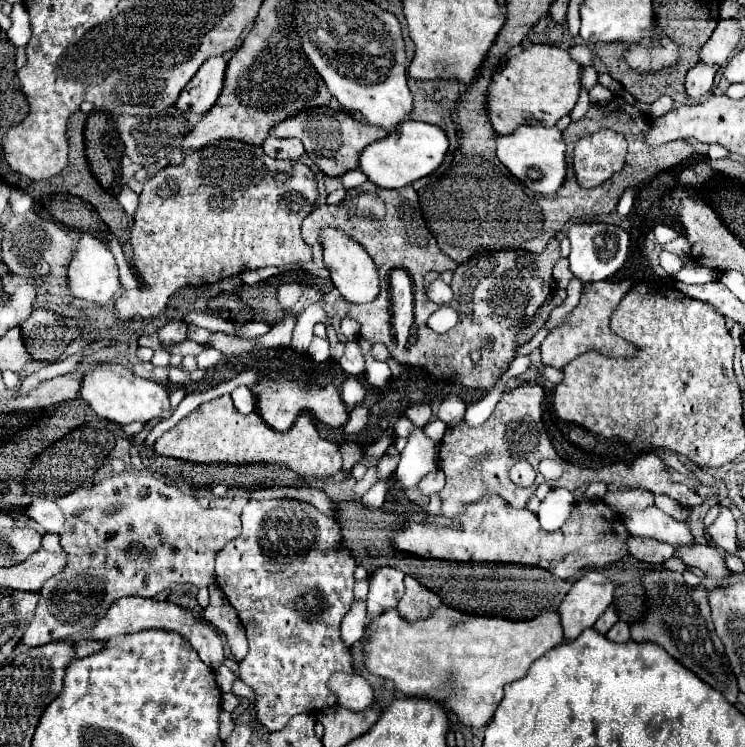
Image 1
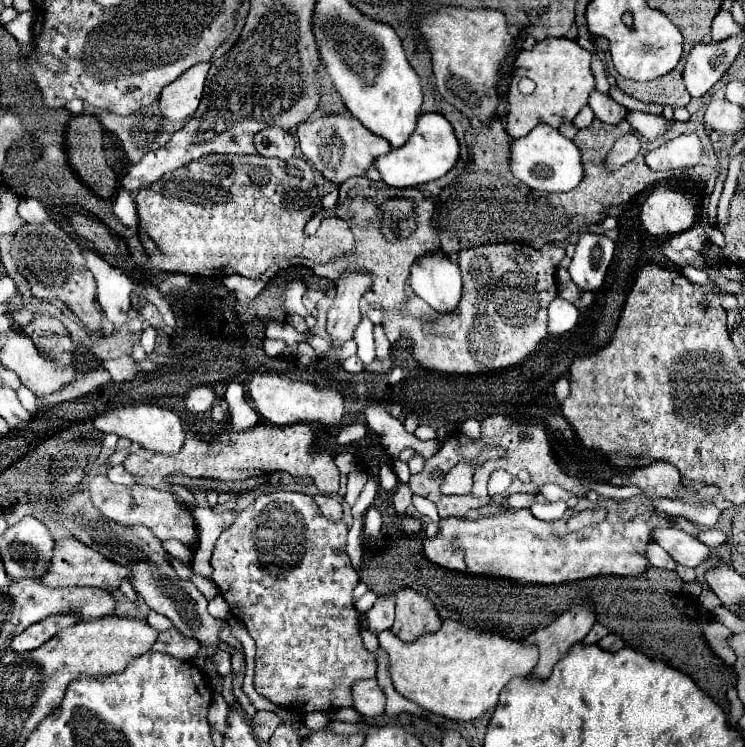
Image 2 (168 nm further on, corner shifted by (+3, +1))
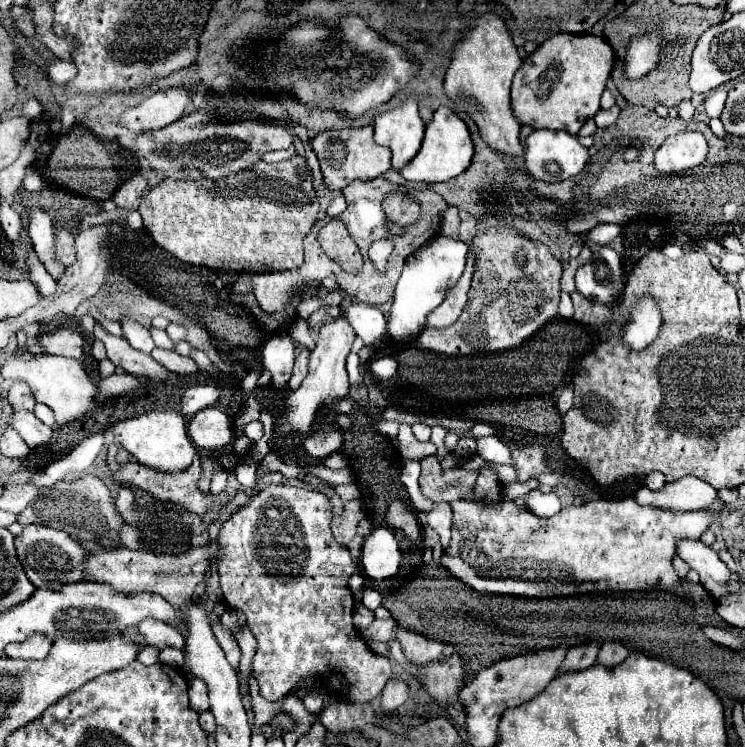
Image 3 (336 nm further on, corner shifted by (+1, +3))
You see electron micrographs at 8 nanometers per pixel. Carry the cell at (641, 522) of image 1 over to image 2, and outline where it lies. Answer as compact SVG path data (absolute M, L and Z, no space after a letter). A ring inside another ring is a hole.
M657 529L653 533L655 543L659 543L679 565L697 567L709 559L711 549L703 545L697 537L687 535L683 529Z

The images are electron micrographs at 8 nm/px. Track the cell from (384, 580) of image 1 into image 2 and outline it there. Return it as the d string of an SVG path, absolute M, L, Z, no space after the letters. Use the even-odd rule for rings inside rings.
M379 597L375 607L371 611L367 611L367 619L369 619L369 631L373 635L379 635L385 629L391 629L393 625L393 613L395 613L395 597Z

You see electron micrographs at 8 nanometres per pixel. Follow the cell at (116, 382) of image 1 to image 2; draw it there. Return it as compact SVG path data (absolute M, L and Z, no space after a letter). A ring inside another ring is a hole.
M137 405L137 407L121 407L121 409L111 409L99 415L93 421L97 431L103 433L115 433L121 439L129 439L133 443L139 443L143 449L155 451L155 453L179 453L185 441L185 431L183 423L177 413L169 409L161 409L155 405Z

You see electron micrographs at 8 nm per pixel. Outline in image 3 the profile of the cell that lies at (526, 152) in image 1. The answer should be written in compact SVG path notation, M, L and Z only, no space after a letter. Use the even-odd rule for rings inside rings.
M537 129L525 139L525 167L527 173L533 179L545 181L545 183L557 183L565 181L569 177L575 177L583 171L589 155L583 145L577 143L577 139L565 131L551 131L551 129Z

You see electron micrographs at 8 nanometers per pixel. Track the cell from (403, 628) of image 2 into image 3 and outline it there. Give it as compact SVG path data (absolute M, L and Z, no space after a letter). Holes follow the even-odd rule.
M397 627L397 639L403 647L403 653L407 659L411 659L413 663L427 663L427 661L435 661L443 655L443 643L425 635L419 635L417 631L405 629L405 627Z

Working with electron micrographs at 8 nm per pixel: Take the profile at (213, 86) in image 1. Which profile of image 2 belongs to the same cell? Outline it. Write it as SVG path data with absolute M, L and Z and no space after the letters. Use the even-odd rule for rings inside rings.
M209 63L193 65L191 69L187 69L187 73L177 77L163 89L163 93L159 95L159 109L163 117L167 117L169 121L183 121L197 111L207 71Z

